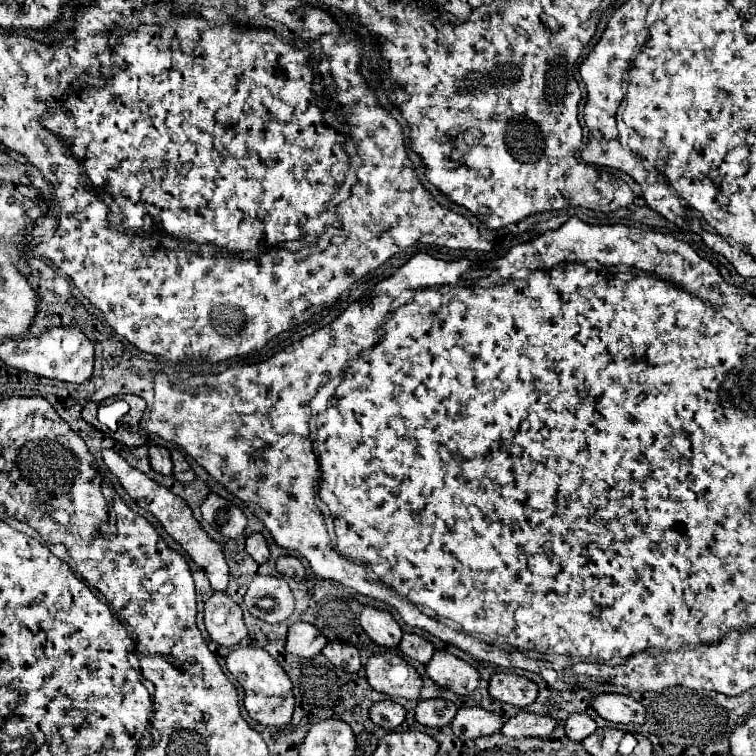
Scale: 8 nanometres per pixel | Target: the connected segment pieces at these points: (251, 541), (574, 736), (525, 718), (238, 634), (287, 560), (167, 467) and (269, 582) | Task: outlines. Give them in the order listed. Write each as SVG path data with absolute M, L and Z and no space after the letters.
M250 534L246 538L246 552L258 562L258 564L264 564L268 562L268 544L266 544L266 538L262 534Z
M572 714L564 724L566 736L574 742L582 742L596 730L596 722L588 714Z
M520 712L512 716L508 722L502 726L502 734L508 738L526 738L526 736L536 736L536 738L546 738L552 734L556 728L556 720L550 716L540 716L540 714L530 714L530 712Z
M214 592L204 604L204 624L210 638L220 646L236 646L248 630L242 620L242 608L224 592Z
M280 556L276 560L276 570L288 578L304 578L306 576L306 570L296 556Z
M150 446L150 466L152 470L156 470L158 474L172 474L172 460L170 460L170 452L162 446Z
M256 576L244 594L248 612L268 624L280 624L294 612L294 596L282 576Z

